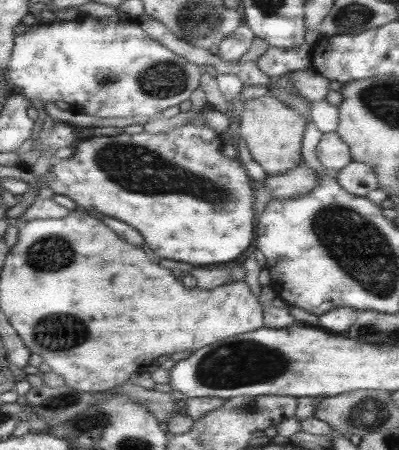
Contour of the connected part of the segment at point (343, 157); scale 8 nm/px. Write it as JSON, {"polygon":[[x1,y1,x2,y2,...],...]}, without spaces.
{"polygon":[[335,132,323,134,316,147,317,159,327,172,336,174,351,160,349,146]]}

